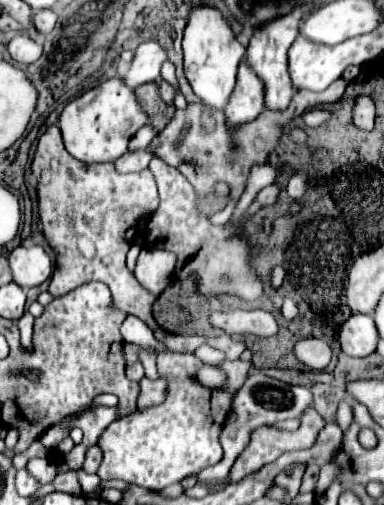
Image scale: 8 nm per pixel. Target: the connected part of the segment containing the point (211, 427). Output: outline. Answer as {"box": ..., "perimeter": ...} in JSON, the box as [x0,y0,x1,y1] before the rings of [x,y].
{"box":[98,351,250,489],"perimeter":[[[166,351],[158,355],[158,373],[170,381],[168,399],[158,407],[134,411],[132,415],[114,421],[98,439],[104,459],[98,469],[100,479],[122,479],[144,489],[164,489],[184,477],[198,473],[222,459],[218,433],[230,411],[234,391],[244,383],[250,363],[226,361],[220,367],[228,373],[228,383],[222,389],[208,389],[196,383],[194,371],[200,359],[192,353]]]}

